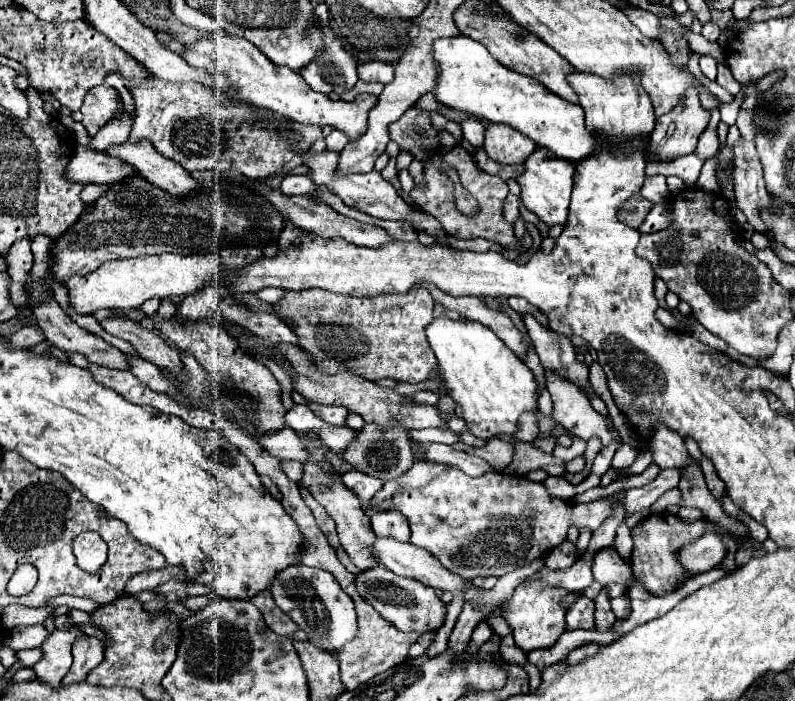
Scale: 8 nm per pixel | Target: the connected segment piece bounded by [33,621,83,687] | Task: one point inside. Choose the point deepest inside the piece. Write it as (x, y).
(56, 662)

